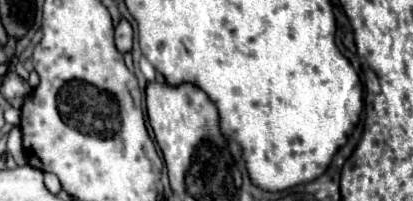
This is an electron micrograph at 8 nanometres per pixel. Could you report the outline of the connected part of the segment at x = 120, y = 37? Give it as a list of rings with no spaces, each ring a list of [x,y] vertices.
[[[121,20],[115,28],[115,46],[121,54],[131,52],[131,42],[133,42],[133,30],[127,20]]]

